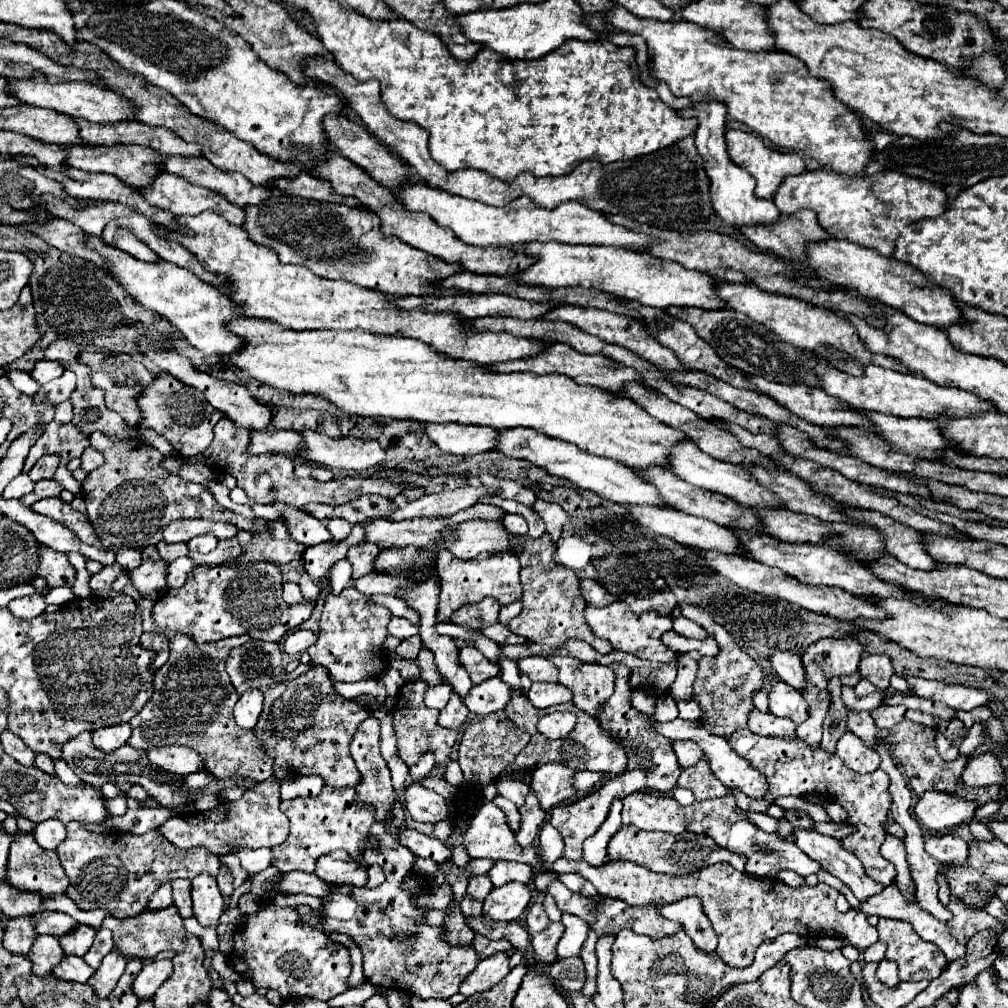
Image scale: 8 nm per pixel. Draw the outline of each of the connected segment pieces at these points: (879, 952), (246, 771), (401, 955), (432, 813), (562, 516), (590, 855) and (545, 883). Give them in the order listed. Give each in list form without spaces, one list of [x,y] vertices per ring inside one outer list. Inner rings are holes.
[[[875,942],[873,946],[869,946],[865,952],[863,952],[863,960],[867,962],[881,962],[883,956],[885,956],[885,950],[887,950],[887,944],[885,942]]]
[[[171,634],[171,656],[163,668],[155,672],[155,694],[145,704],[145,708],[131,718],[133,734],[129,746],[151,748],[163,744],[189,746],[201,754],[211,772],[219,781],[239,774],[251,778],[253,782],[263,782],[273,776],[273,760],[269,758],[265,746],[255,738],[253,730],[241,730],[233,720],[233,706],[239,694],[229,682],[225,672],[225,660],[231,648],[241,646],[249,636],[223,638],[211,644],[195,644],[187,634]]]
[[[373,824],[369,830],[369,842],[367,842],[367,850],[363,860],[367,864],[379,864],[385,870],[385,882],[375,888],[375,890],[367,890],[367,888],[347,888],[347,886],[339,886],[333,888],[329,894],[325,894],[321,898],[323,904],[323,912],[321,912],[321,926],[325,932],[343,932],[349,934],[357,946],[363,952],[363,972],[367,982],[371,982],[373,986],[383,986],[383,988],[397,988],[397,990],[407,990],[411,994],[415,994],[421,1000],[427,998],[441,998],[447,1000],[453,994],[459,992],[459,986],[463,982],[463,978],[467,978],[469,972],[473,972],[473,968],[479,964],[479,958],[473,950],[473,946],[449,946],[443,940],[443,930],[433,928],[429,924],[425,924],[425,914],[429,910],[419,910],[417,904],[407,896],[407,892],[403,892],[399,886],[403,882],[403,876],[413,868],[413,860],[415,856],[403,848],[395,838],[391,838],[391,830],[385,828],[385,824]]]
[[[413,782],[405,790],[405,808],[409,816],[417,822],[437,822],[449,820],[451,816],[451,803],[441,798],[441,795],[427,790],[421,782]]]
[[[537,498],[537,500],[533,502],[531,508],[545,520],[545,524],[547,524],[547,532],[549,532],[551,540],[557,542],[563,524],[569,520],[569,514],[567,514],[559,504],[549,504],[549,502],[541,500],[541,498]]]
[[[613,802],[611,804],[611,810],[609,810],[609,816],[607,820],[603,822],[603,826],[591,836],[585,840],[585,846],[583,846],[583,860],[591,866],[601,866],[607,862],[607,842],[611,840],[611,836],[615,834],[615,830],[621,828],[621,810],[623,810],[623,802]]]
[[[543,872],[543,874],[537,874],[535,876],[535,888],[537,890],[545,890],[547,894],[551,894],[555,900],[557,900],[557,906],[561,912],[567,912],[567,914],[575,914],[579,916],[581,920],[585,920],[591,930],[597,934],[597,936],[617,936],[619,930],[623,928],[629,928],[637,934],[645,934],[649,938],[665,938],[665,936],[671,936],[675,934],[675,930],[679,930],[681,926],[677,926],[677,922],[671,922],[667,918],[663,918],[657,910],[657,906],[649,904],[649,906],[643,906],[643,908],[637,908],[637,906],[627,906],[625,902],[619,902],[615,898],[603,898],[601,894],[593,896],[593,898],[585,898],[581,894],[575,894],[571,892],[565,884],[561,884],[559,880],[555,880],[555,876],[551,872]]]

